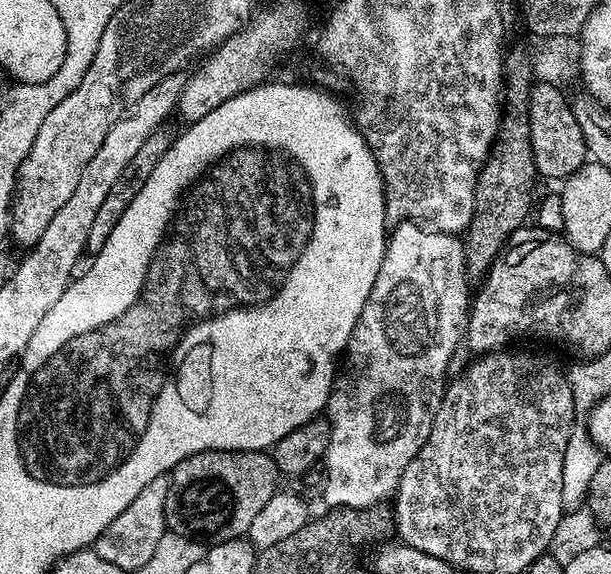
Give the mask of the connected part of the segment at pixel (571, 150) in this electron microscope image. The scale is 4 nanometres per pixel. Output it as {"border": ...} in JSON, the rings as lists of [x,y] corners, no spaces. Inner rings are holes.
{"border":[[[541,80],[535,81],[530,88],[530,143],[534,163],[543,179],[546,177],[565,180],[588,161],[586,136],[574,115],[575,107],[566,99],[566,94],[562,90],[565,89],[561,85]]]}

